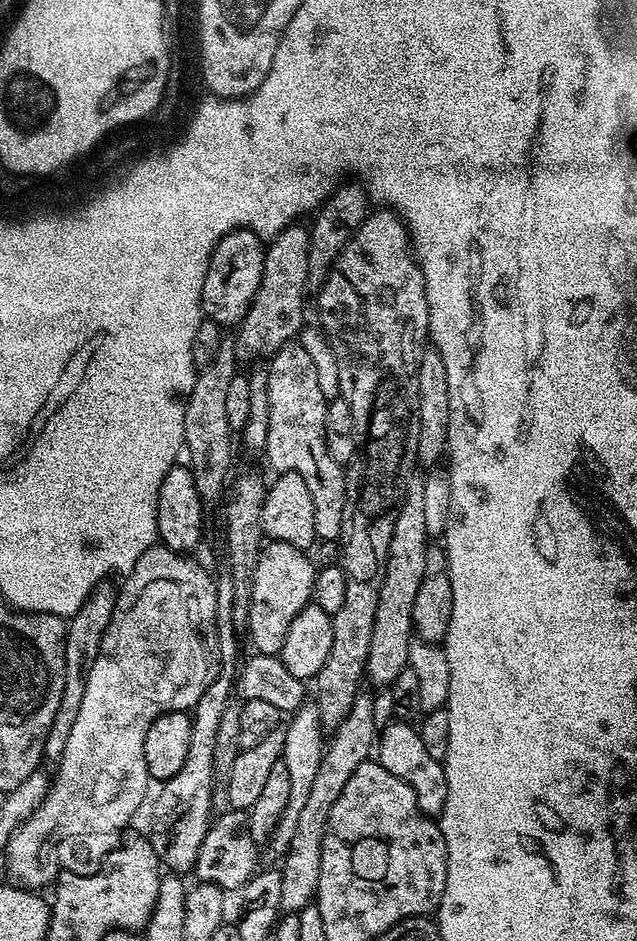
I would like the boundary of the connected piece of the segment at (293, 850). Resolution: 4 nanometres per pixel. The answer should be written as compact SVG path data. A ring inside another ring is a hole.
M361 690L354 698L354 706L350 706L350 714L331 733L327 741L322 762L318 762L318 774L314 778L310 795L306 797L303 810L298 813L298 826L294 830L294 838L290 838L288 851L283 853L284 865L279 869L282 874L282 909L299 910L313 903L316 899L318 874L322 862L322 846L326 822L330 818L330 810L334 810L334 802L338 802L338 794L342 794L346 782L350 782L350 774L362 766L373 755L378 743L378 727L374 720L373 693Z

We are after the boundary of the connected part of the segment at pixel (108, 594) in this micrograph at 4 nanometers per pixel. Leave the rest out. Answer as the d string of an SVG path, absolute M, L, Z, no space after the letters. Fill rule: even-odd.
M111 579L104 580L88 595L88 600L82 602L80 609L70 617L66 624L64 634L64 657L66 658L66 674L64 675L64 685L62 686L62 702L58 702L58 714L54 714L54 722L46 734L44 743L44 760L50 762L59 762L64 756L66 742L70 738L70 730L74 730L74 722L78 719L78 710L82 710L82 698L86 698L86 678L90 678L90 666L94 666L94 658L98 658L102 638L106 634L106 626L110 626L114 606L116 605L117 585Z

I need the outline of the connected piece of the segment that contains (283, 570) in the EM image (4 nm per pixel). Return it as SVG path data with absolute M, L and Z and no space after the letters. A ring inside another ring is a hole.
M281 540L265 543L260 549L258 566L252 579L250 622L246 633L259 655L280 655L282 642L286 642L286 630L290 630L290 622L312 600L312 587L318 568L312 565L308 555L305 549L295 548L290 542Z

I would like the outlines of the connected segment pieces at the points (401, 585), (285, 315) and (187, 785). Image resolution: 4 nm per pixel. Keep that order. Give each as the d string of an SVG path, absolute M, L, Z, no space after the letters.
M409 475L404 485L404 500L394 521L394 538L390 542L386 574L378 598L378 610L374 614L374 630L370 634L366 676L376 686L390 686L401 670L408 667L408 655L414 643L412 603L414 594L418 594L418 586L422 586L426 550L430 547L425 523L425 477L416 475Z
M297 222L267 241L262 266L262 282L246 318L235 329L237 361L252 360L256 355L271 358L284 344L293 343L304 324L304 291L309 291L307 251L309 229Z
M224 574L216 580L216 655L218 667L216 676L206 686L202 698L198 698L196 707L191 709L192 729L190 730L190 750L182 770L174 778L159 785L160 793L152 804L152 832L150 839L154 854L169 873L191 873L196 867L198 850L202 850L202 838L206 838L208 827L214 823L212 806L212 779L214 778L214 737L222 722L222 713L226 706L233 703L234 685L238 679L238 661L240 644L238 633L234 630L234 586L231 575Z

